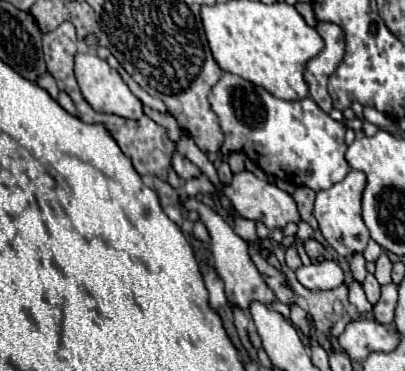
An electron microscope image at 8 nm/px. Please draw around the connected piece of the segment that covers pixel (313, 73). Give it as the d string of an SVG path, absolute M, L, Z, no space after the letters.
M320 22L316 24L316 30L324 38L324 50L308 62L306 82L310 86L312 100L324 112L330 112L330 98L324 98L324 92L330 74L338 68L338 64L344 58L344 32L338 24L332 22Z

